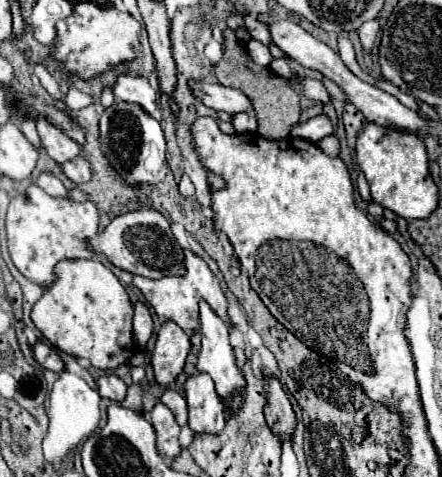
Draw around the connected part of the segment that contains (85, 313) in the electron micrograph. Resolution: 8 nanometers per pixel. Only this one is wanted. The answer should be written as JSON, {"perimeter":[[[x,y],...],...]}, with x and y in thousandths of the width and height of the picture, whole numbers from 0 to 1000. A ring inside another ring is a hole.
{"perimeter":[[[145,543],[127,556],[131,585],[72,644],[72,673],[136,736],[195,748],[222,774],[253,778],[294,757],[312,727],[299,711],[303,639],[262,577],[217,543]]]}

